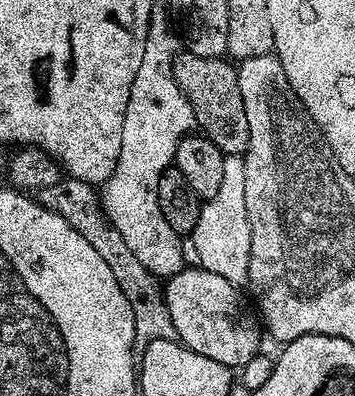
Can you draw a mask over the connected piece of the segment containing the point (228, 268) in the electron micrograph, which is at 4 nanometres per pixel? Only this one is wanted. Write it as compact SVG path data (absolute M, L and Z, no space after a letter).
M227 156L223 160L223 181L219 192L202 205L201 215L191 235L193 250L197 253L196 265L207 272L215 272L215 276L223 276L223 280L230 282L232 286L244 287L249 280L249 253L251 252L251 232L247 220L247 204L243 200L243 172L245 160L241 156Z

